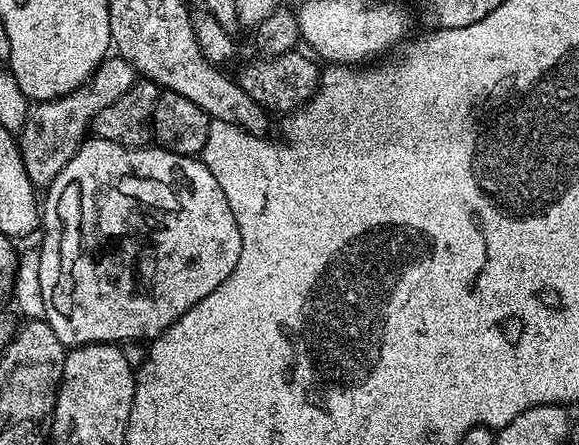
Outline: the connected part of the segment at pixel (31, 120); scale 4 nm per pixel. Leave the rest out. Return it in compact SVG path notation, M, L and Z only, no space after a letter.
M110 56L96 68L88 82L58 99L39 101L29 111L23 127L19 129L18 143L27 176L35 186L51 184L84 143L97 112L120 98L135 81L135 68L120 57Z

